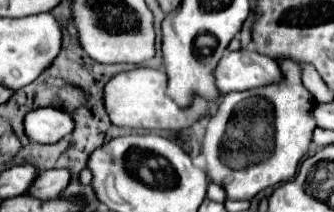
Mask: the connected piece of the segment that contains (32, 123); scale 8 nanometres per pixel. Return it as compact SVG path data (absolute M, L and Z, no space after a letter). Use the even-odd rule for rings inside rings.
M43 107L25 117L25 133L35 143L57 143L73 131L75 123L67 111Z

